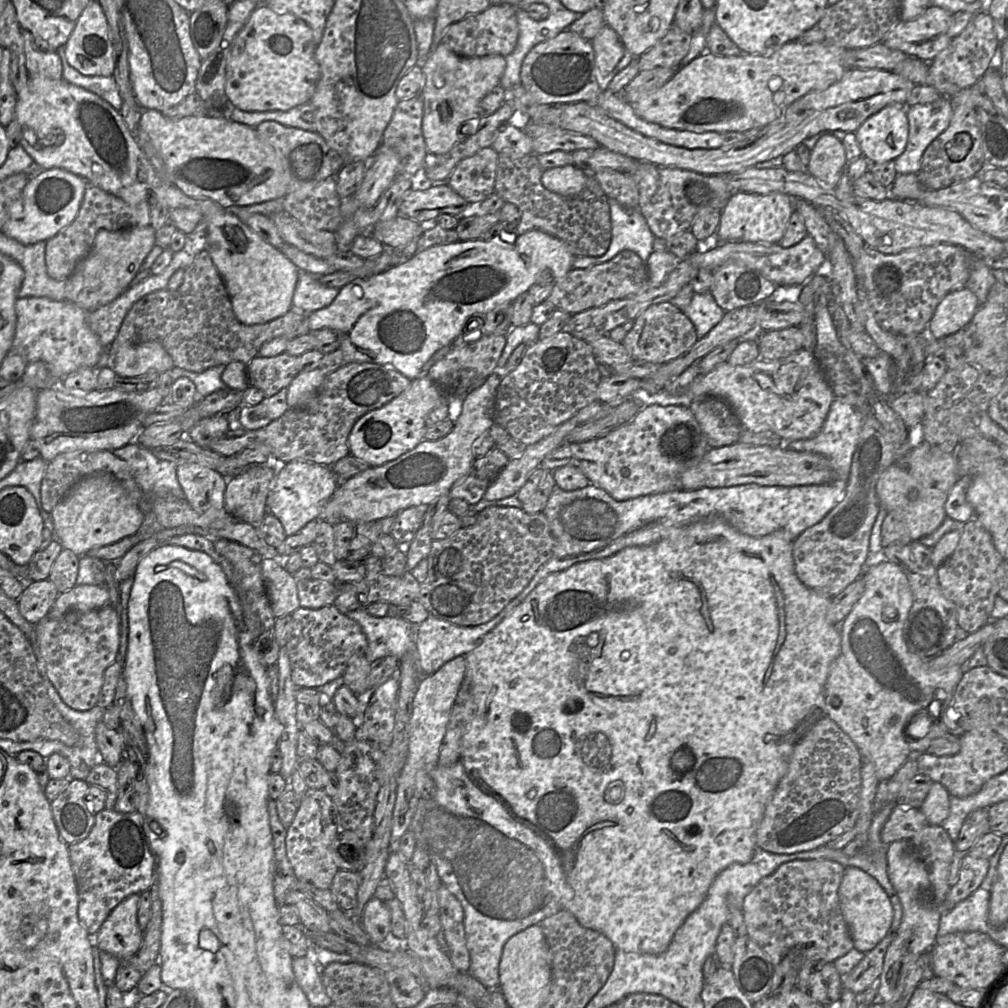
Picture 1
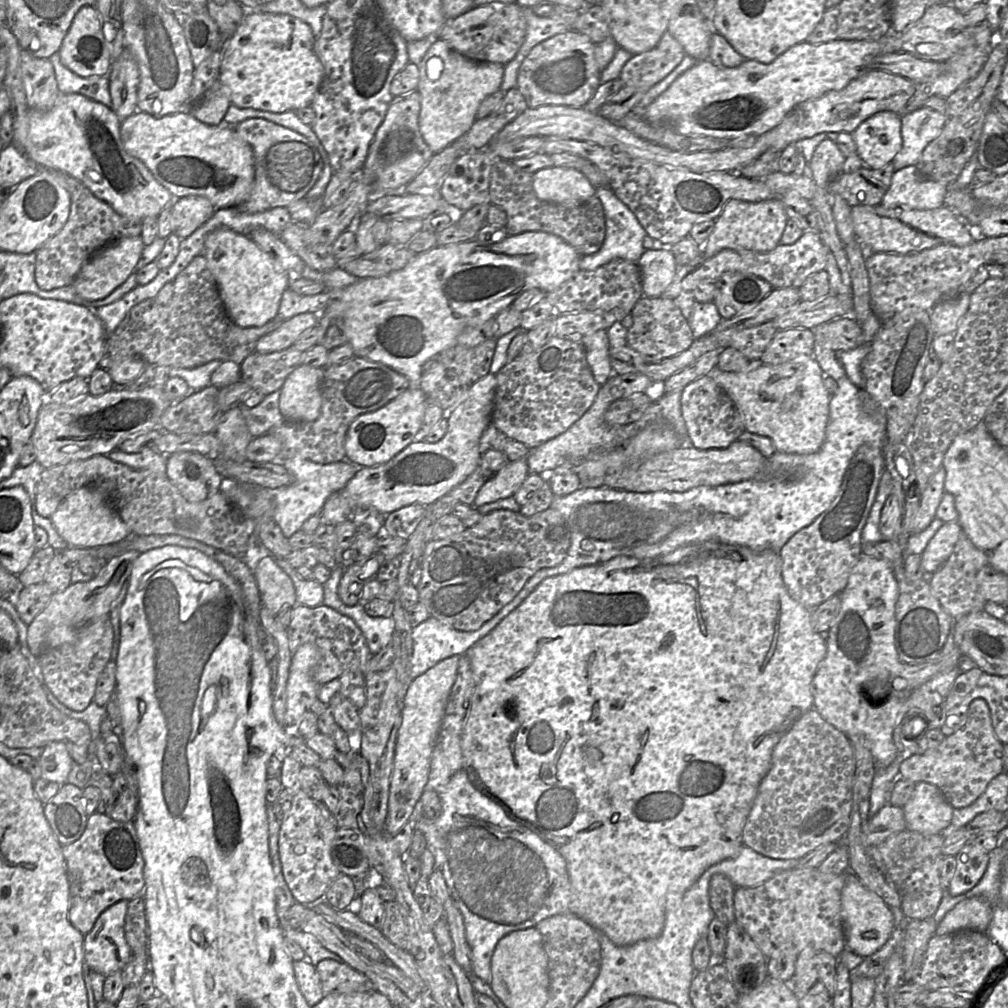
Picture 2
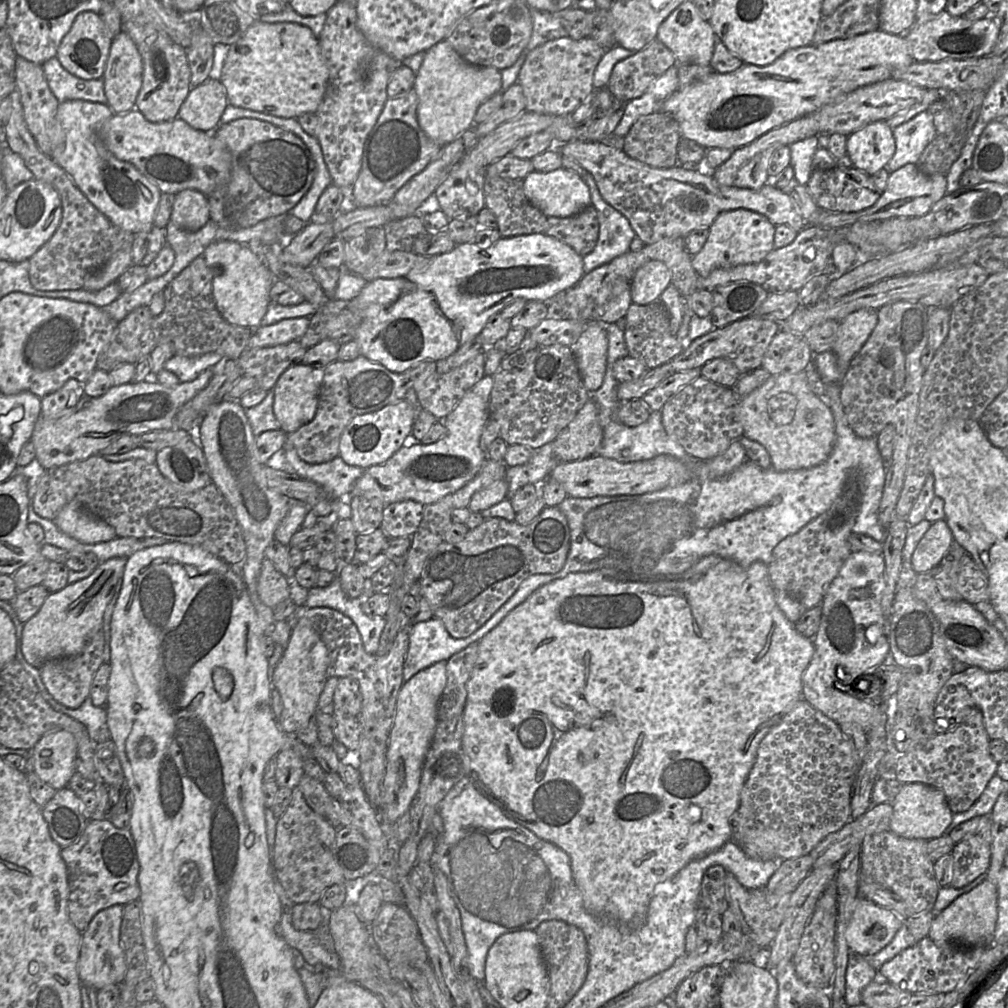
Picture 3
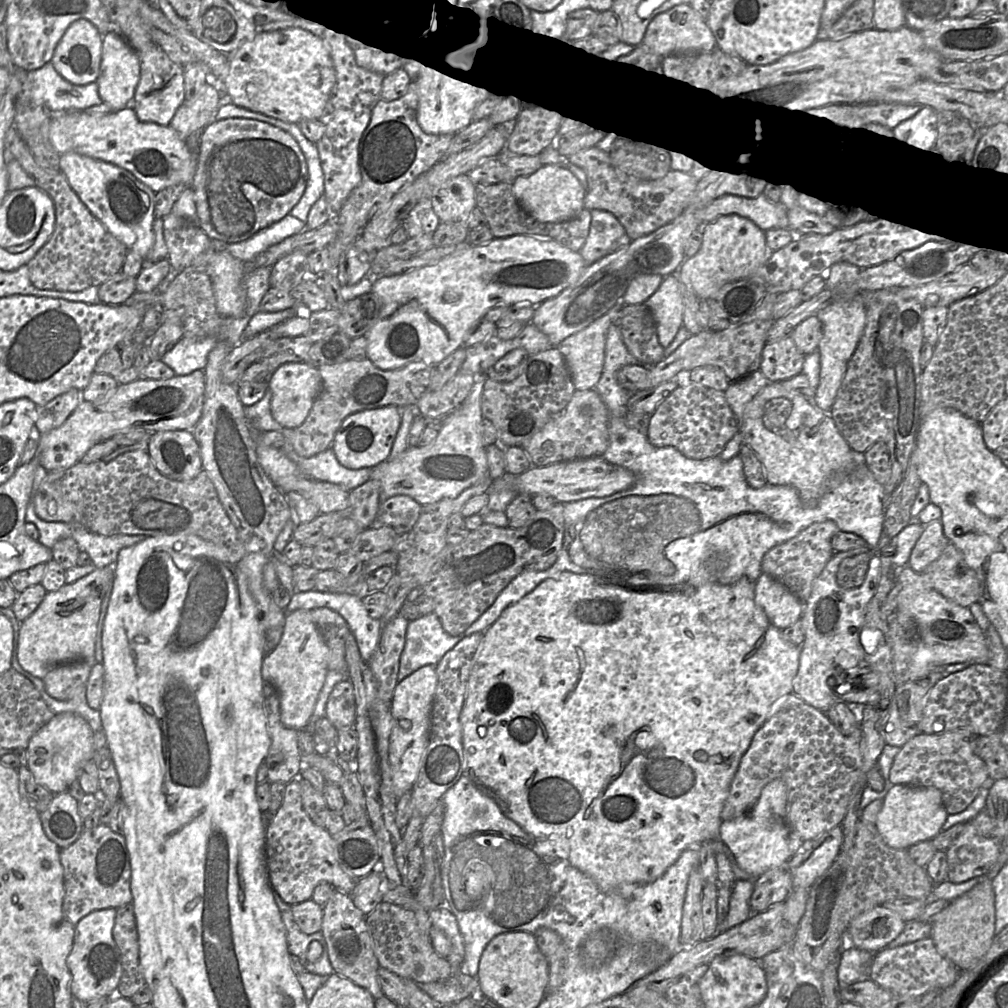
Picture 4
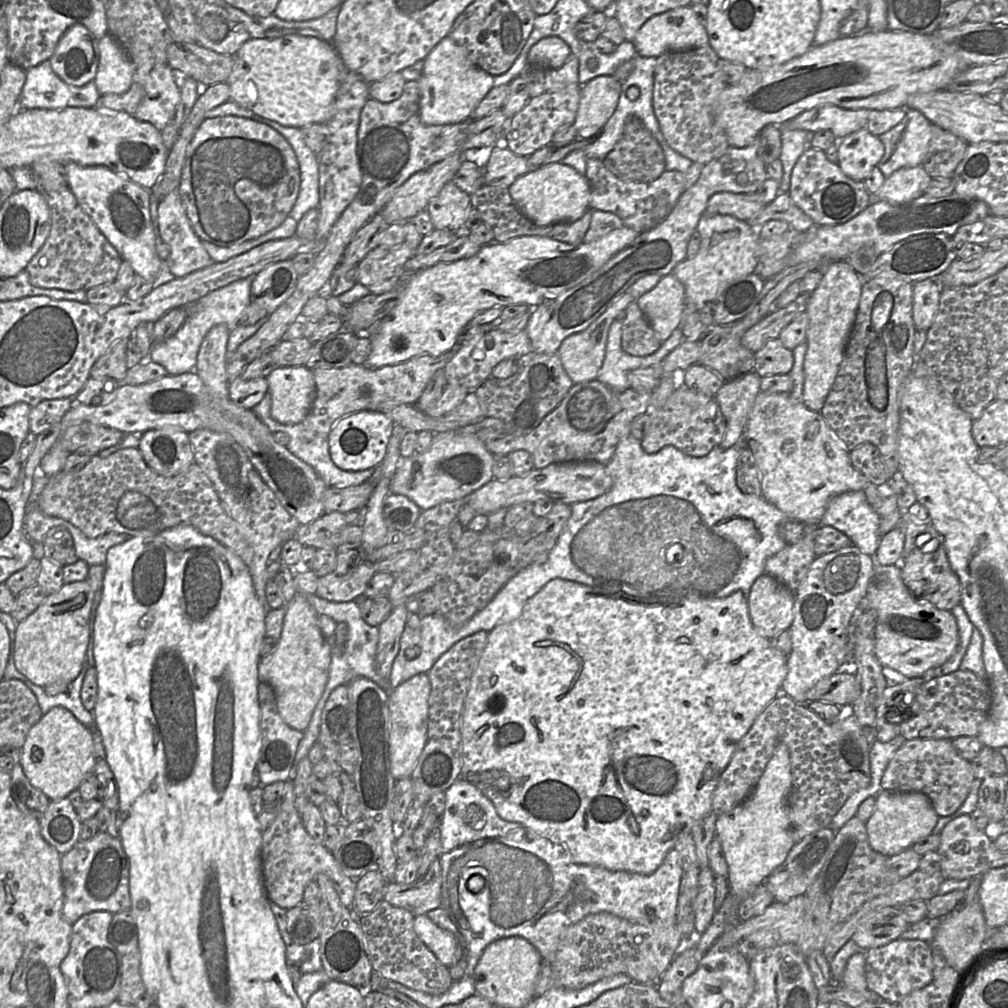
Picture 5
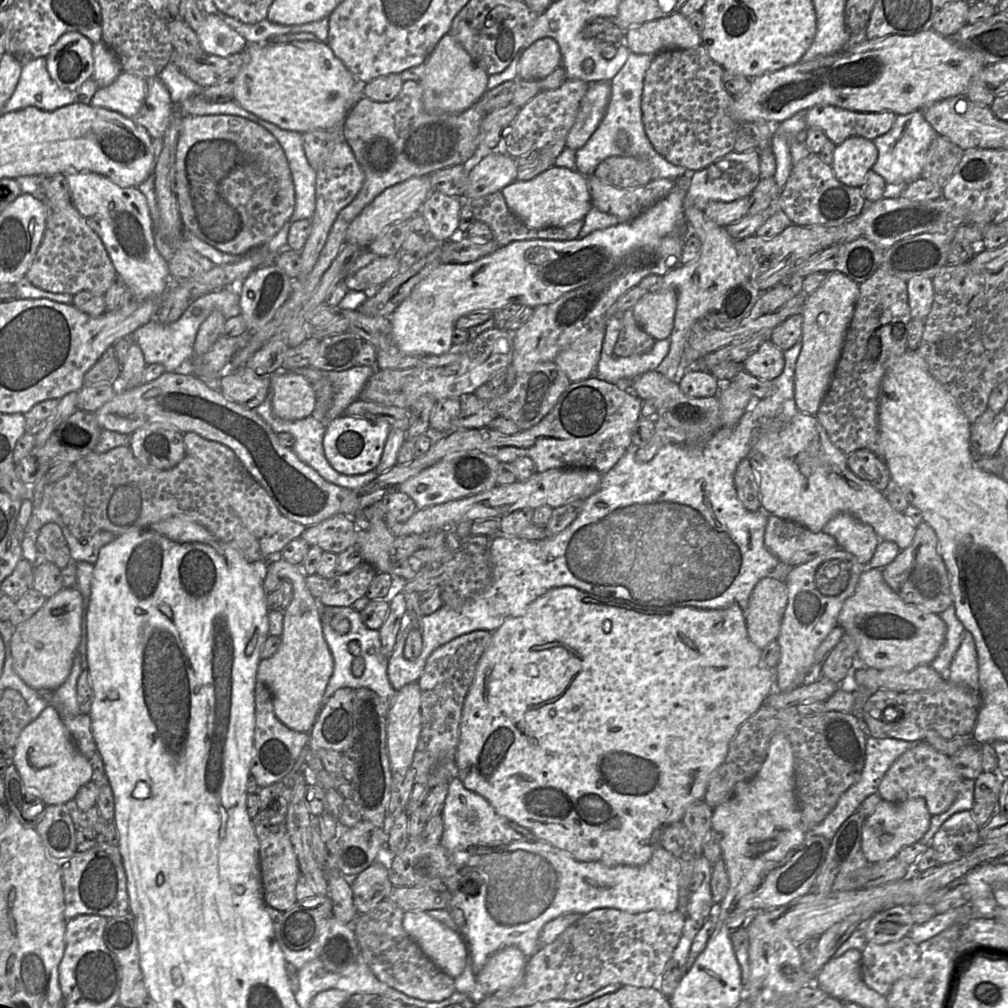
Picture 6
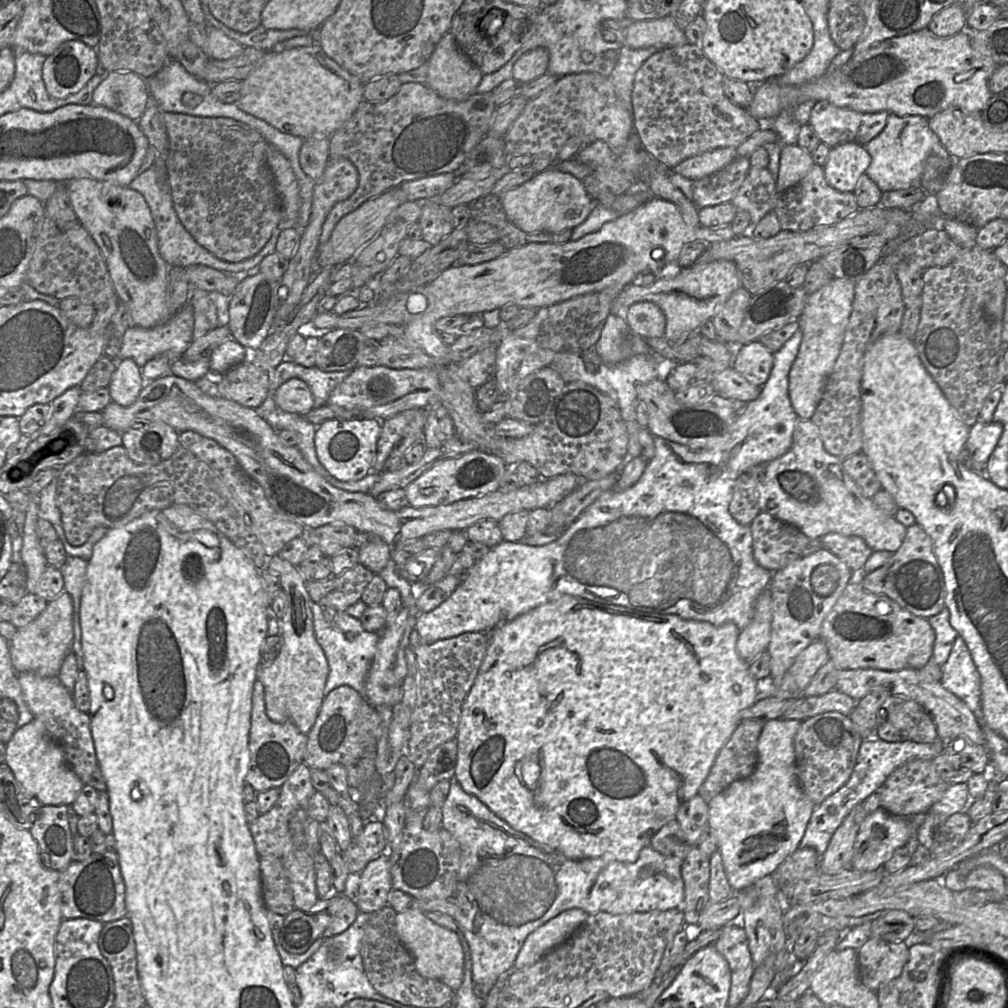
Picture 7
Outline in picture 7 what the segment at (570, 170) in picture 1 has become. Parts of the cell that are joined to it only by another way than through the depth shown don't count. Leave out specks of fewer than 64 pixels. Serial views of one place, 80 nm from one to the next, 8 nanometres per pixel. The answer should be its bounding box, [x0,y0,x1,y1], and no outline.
[500,166,595,233]

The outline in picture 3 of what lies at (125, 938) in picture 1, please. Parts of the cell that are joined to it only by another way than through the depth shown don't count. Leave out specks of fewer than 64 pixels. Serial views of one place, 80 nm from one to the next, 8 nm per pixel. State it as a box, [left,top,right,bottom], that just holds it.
[77,905,127,991]

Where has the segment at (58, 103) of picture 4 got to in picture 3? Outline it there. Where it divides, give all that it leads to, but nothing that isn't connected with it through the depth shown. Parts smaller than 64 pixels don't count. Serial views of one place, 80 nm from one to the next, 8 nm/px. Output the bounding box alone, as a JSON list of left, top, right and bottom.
[43,57,108,105]

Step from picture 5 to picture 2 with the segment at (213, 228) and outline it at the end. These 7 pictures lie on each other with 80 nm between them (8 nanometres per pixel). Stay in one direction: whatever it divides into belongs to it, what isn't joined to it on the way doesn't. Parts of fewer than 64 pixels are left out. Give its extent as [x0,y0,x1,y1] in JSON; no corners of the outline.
[234,118,324,214]

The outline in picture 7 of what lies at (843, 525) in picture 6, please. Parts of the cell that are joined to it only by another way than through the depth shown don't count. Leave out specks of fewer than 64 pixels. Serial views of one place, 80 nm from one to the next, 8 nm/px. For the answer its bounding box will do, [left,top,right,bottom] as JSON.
[820,533,873,574]

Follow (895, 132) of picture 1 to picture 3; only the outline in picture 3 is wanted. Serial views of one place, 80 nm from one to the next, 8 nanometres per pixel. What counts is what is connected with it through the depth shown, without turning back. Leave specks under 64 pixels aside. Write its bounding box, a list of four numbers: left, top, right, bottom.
[846,120,895,176]

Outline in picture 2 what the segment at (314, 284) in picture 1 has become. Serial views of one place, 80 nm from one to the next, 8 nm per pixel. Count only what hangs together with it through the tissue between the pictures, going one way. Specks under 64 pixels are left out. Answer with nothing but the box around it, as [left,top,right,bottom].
[277,289,335,321]

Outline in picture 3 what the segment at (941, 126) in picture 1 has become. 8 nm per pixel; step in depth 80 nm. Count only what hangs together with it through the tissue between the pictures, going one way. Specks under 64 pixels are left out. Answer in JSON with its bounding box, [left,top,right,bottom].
[886,110,936,173]

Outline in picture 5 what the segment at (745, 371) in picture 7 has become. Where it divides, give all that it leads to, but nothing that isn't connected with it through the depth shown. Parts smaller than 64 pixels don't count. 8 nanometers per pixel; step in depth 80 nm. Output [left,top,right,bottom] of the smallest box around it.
[753,339,793,377]

